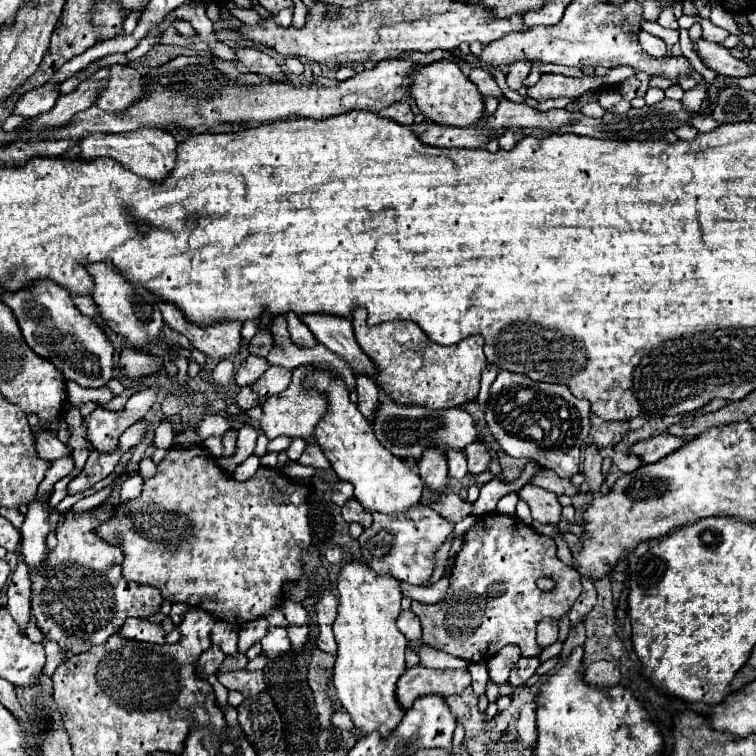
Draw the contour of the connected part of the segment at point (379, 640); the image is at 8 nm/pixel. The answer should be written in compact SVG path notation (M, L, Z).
M351 560L341 566L337 588L339 614L333 622L333 634L339 644L333 670L337 700L363 734L377 730L387 736L405 714L395 698L395 684L405 672L407 646L407 638L397 630L397 616L401 612L399 580L391 574L377 576L367 564Z

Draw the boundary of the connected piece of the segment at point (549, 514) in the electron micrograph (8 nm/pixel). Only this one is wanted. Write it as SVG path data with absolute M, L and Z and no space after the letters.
M525 484L521 490L517 490L517 496L525 500L531 508L531 516L539 522L553 522L557 524L561 518L561 504L557 502L557 494L547 492L539 486Z

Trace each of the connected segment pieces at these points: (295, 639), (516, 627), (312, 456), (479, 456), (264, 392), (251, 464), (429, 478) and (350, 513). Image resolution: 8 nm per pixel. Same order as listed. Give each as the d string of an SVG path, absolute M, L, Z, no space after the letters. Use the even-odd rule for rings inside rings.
M289 624L287 626L287 632L289 632L289 640L291 640L291 646L293 650L301 650L305 640L307 640L307 624Z
M485 514L463 536L463 546L455 556L445 598L437 604L413 602L411 610L421 620L421 628L423 628L421 640L451 656L463 658L467 662L487 662L503 646L515 644L521 648L523 656L533 658L541 654L541 646L535 642L537 622L545 616L553 616L553 618L565 616L579 594L581 594L579 574L555 556L555 542L549 536L537 534L531 526L523 524L517 516ZM539 576L551 576L557 582L557 588L553 592L539 590L535 584Z
M307 446L305 452L299 458L299 464L305 464L305 466L317 468L317 470L329 470L331 468L329 460L323 456L323 452L321 452L319 446Z
M475 440L475 444L469 444L463 454L467 456L467 464L469 464L469 472L471 474L481 474L489 468L491 462L491 454L487 450L487 446L481 440Z
M271 366L267 372L251 386L251 390L259 398L269 398L275 394L281 394L287 386L291 384L291 372L285 370L283 366Z
M251 455L245 462L235 469L233 477L241 482L246 481L255 474L260 466L260 458L258 456Z
M423 452L423 456L417 460L419 474L425 480L425 484L431 488L431 492L441 494L445 490L445 480L447 480L447 460L445 452Z
M351 498L343 508L341 508L341 514L343 514L343 518L351 524L351 522L359 522L363 528L367 528L367 526L371 526L371 514L355 500L355 498Z

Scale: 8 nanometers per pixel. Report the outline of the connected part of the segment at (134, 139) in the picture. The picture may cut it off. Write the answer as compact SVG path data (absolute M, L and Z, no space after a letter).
M137 128L131 132L123 132L123 134L85 134L83 140L79 142L81 146L81 158L83 160L95 160L95 158L111 158L115 162L119 162L121 166L125 166L127 170L131 170L133 174L147 178L151 182L163 182L171 170L175 168L175 160L177 160L177 140L173 138L173 134L159 130L159 128Z

